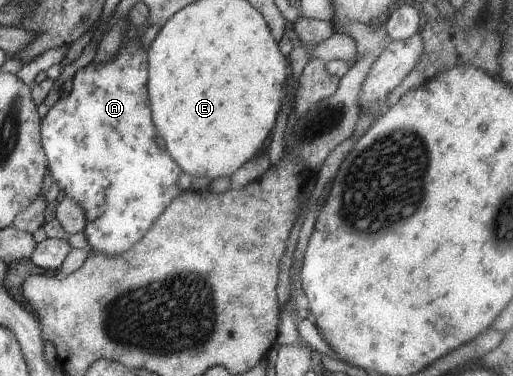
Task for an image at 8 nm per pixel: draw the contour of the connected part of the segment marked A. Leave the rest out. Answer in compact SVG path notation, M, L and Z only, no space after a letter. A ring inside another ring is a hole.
M130 22L119 53L112 60L88 63L80 68L73 76L70 94L60 97L41 120L41 139L53 182L66 197L77 201L84 209L86 226L83 232L90 248L111 257L124 254L136 244L182 192L178 187L178 177L183 173L181 168L169 152L156 143L159 132L154 128L147 87L148 50L136 36L138 30Z

